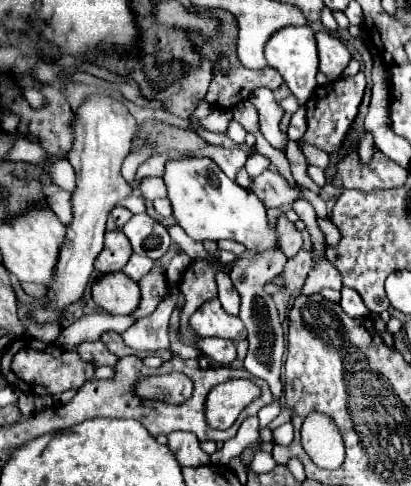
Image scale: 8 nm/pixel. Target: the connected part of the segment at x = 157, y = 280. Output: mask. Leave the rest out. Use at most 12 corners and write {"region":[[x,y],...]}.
{"region":[[161,260],[139,280],[141,302],[131,314],[155,312],[169,288]]}

